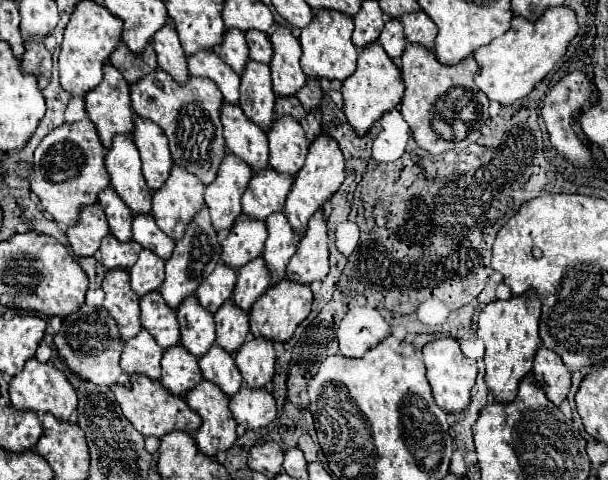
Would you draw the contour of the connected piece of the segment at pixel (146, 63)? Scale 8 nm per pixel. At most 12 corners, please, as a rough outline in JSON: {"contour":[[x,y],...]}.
{"contour":[[119,41],[109,63],[135,83],[157,69],[155,49],[147,45],[135,55]]}

